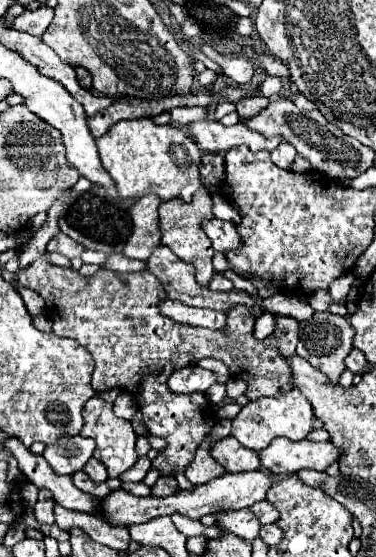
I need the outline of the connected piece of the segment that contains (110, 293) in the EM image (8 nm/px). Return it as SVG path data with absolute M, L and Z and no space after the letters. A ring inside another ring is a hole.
M40 256L32 266L22 270L18 282L46 300L46 314L52 318L54 334L76 340L92 354L92 388L96 392L116 386L132 394L150 434L168 442L168 448L152 462L164 476L184 472L196 448L214 426L210 402L196 402L194 398L168 390L166 380L174 370L190 366L200 358L215 358L224 362L232 378L246 380L252 398L280 396L292 390L292 370L286 356L294 354L298 344L298 322L294 318L284 316L284 320L278 320L276 332L264 340L254 338L254 318L246 306L228 310L228 326L224 332L176 324L158 310L166 294L154 274L122 274L100 268L94 276L82 276L72 268L52 264L46 256Z

